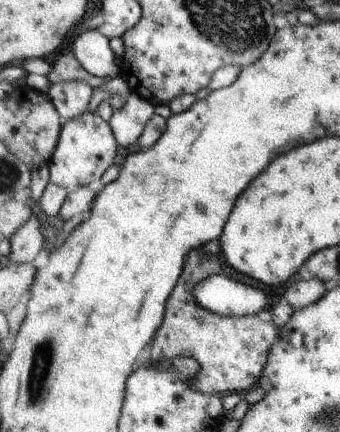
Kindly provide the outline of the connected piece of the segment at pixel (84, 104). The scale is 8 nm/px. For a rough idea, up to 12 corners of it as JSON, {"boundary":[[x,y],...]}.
{"boundary":[[86,80],[52,85],[49,96],[66,122],[89,111]]}

